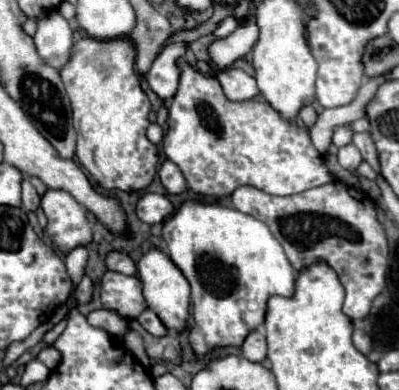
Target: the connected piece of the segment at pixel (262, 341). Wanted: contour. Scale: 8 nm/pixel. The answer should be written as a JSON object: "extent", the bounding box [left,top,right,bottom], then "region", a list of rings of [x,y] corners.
{"extent":[242,327,266,363],"region":[[[264,327],[252,331],[246,337],[242,345],[242,355],[252,363],[262,363],[266,359],[266,329]]]}

